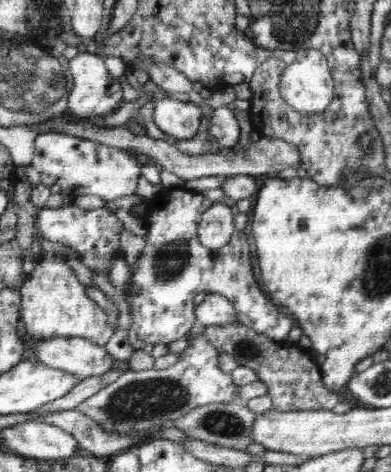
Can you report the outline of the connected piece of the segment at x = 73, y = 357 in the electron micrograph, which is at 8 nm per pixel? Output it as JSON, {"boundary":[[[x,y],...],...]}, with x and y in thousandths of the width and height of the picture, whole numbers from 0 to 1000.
{"boundary":[[[56,701],[59,722],[72,727],[74,737],[90,737],[100,767],[120,778],[164,784],[189,792],[202,805],[223,799],[253,797],[271,790],[281,780],[302,773],[302,765],[292,763],[269,733],[251,733],[225,718],[210,714],[133,714],[120,725],[84,725],[79,712]]]}

